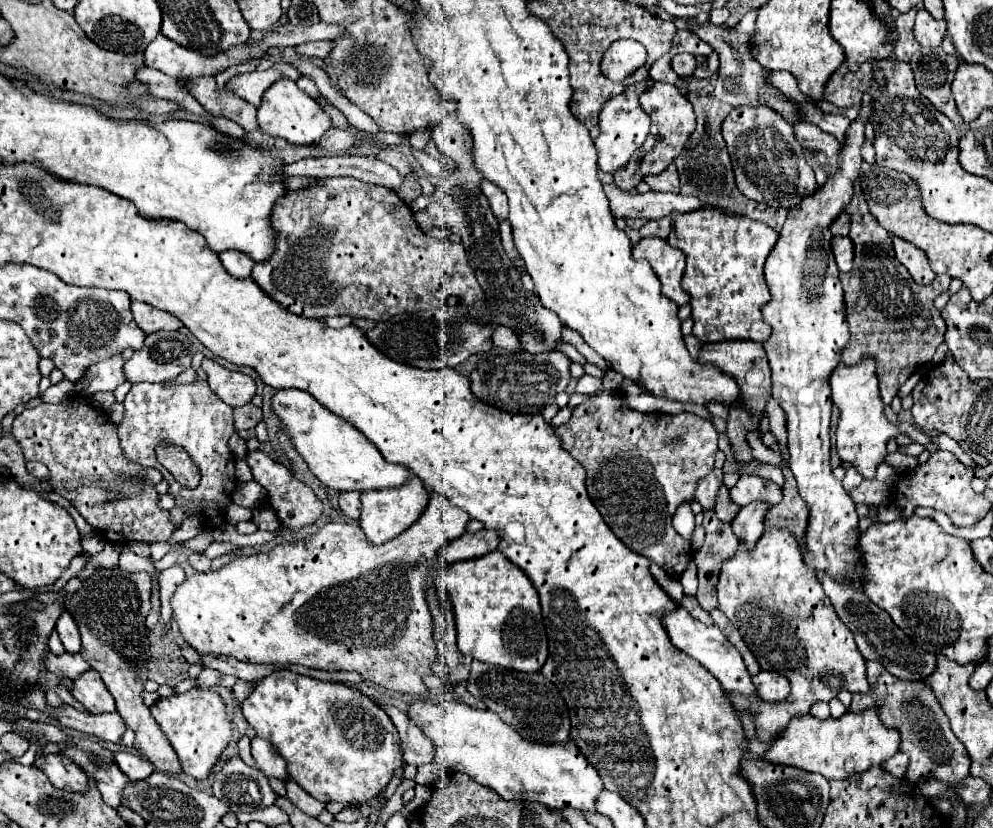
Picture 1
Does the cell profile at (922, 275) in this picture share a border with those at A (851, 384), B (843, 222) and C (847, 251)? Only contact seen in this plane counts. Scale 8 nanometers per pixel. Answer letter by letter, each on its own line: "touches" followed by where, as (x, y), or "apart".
A: apart
B: apart
C: apart

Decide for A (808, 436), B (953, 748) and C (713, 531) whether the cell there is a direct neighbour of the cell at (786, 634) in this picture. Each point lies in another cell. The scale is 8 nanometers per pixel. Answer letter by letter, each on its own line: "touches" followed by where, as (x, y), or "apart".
A: touches (807, 564)
B: touches (867, 680)
C: touches (731, 557)

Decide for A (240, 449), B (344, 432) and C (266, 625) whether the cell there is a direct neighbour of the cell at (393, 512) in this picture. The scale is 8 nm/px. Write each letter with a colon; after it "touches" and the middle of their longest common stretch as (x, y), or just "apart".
A: apart
B: touches (388, 488)
C: touches (398, 534)

